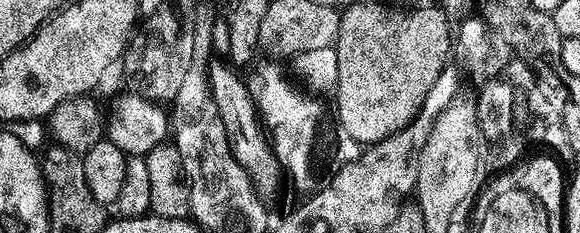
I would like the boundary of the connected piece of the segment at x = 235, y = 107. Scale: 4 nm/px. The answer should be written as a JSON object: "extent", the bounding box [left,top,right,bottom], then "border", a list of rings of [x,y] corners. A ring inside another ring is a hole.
{"extent":[208,61,282,197],"border":[[[212,61],[208,66],[208,85],[212,88],[214,105],[218,105],[218,113],[222,117],[222,125],[226,125],[226,137],[236,154],[236,160],[248,170],[252,184],[256,186],[261,196],[269,197],[276,191],[276,186],[282,180],[282,168],[276,156],[272,154],[272,146],[262,130],[258,118],[256,103],[248,90],[248,84],[235,75],[233,68],[224,61]],[[220,62],[220,63],[216,63]],[[232,70],[232,71],[231,71]]]}

